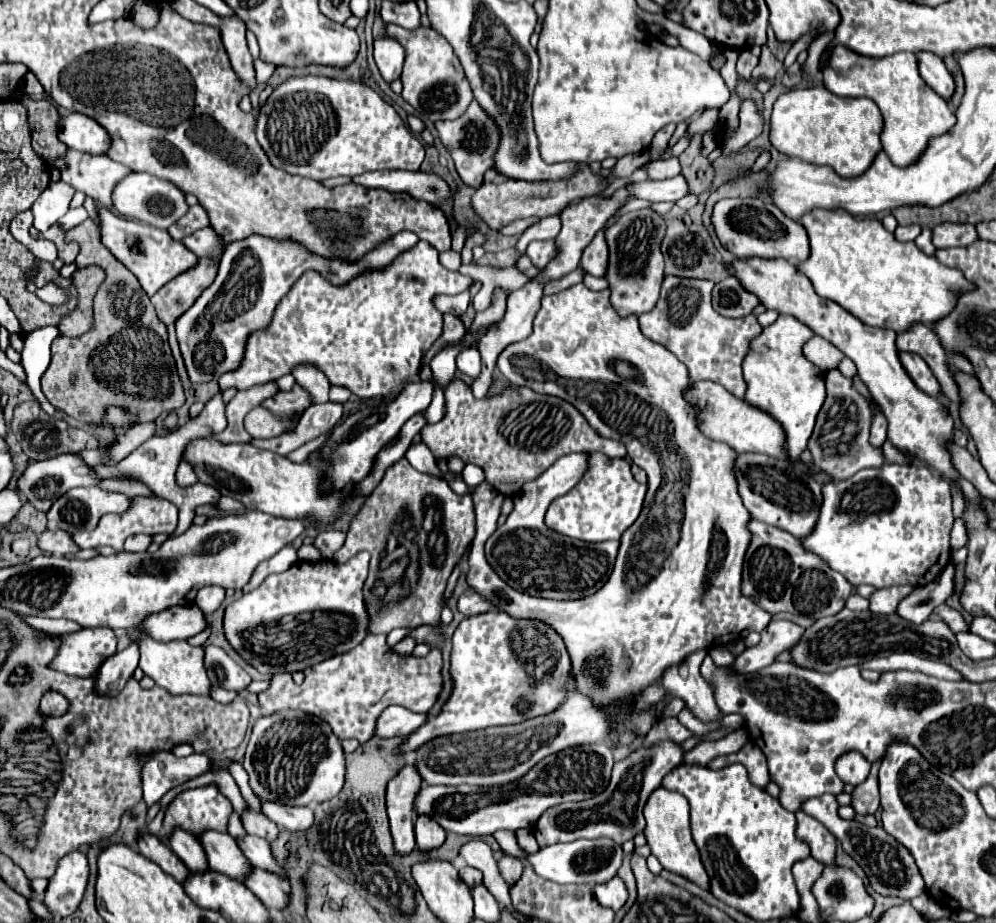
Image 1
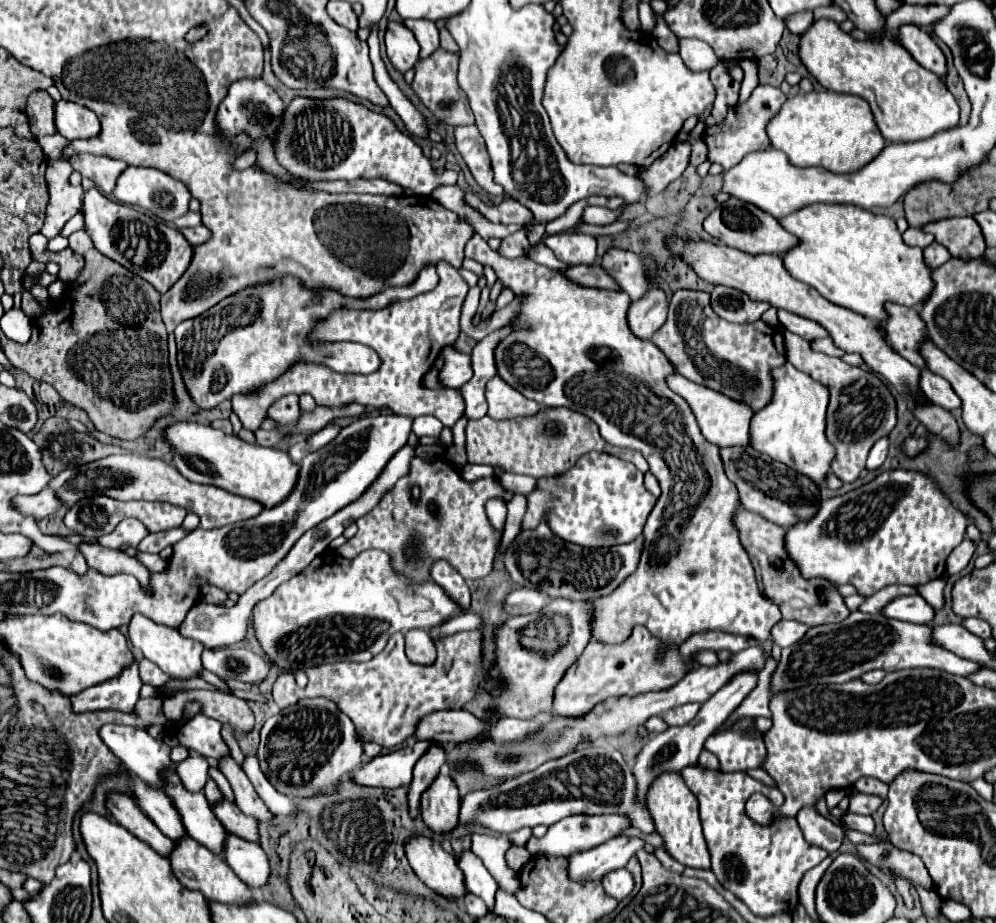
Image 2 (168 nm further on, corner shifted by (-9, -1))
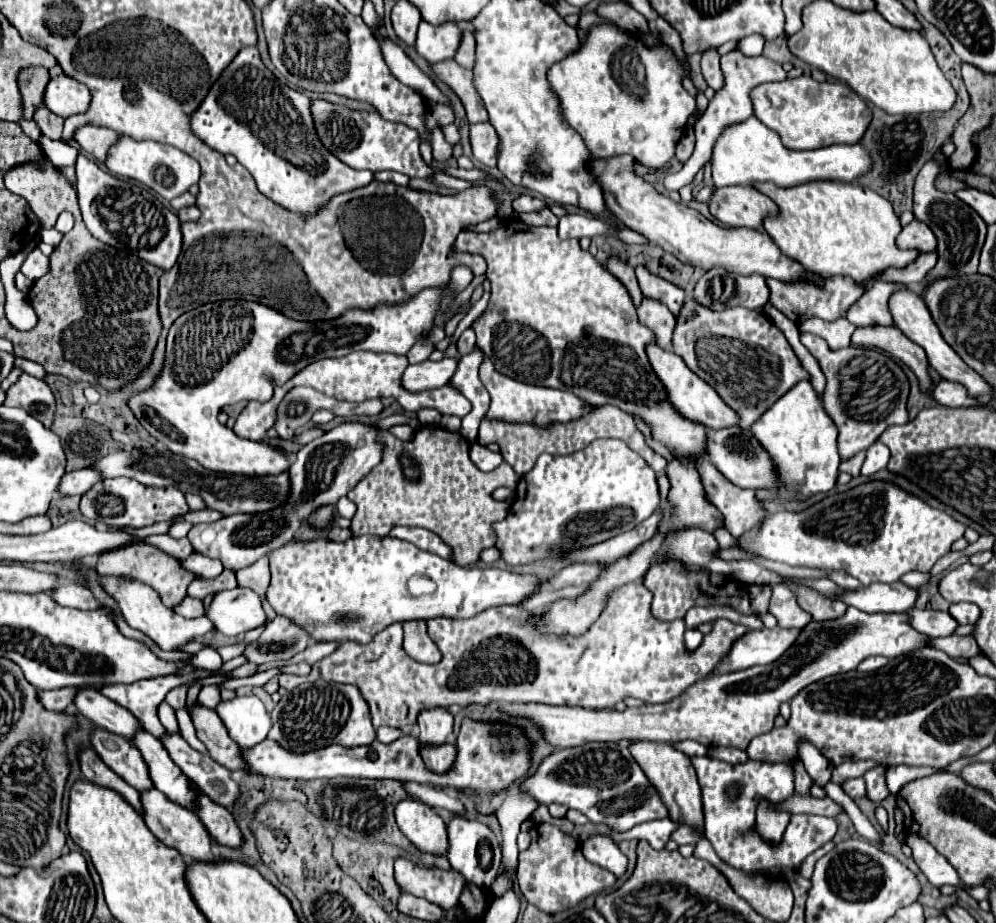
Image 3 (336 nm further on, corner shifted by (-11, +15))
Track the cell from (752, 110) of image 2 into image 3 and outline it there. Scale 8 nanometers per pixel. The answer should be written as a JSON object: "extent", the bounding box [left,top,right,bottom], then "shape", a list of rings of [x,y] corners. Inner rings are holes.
{"extent":[665,50,787,190],"shape":[[[733,50],[725,56],[721,56],[721,70],[725,74],[725,86],[715,94],[715,98],[709,102],[707,110],[703,112],[703,116],[697,120],[697,124],[693,128],[695,136],[697,136],[697,144],[695,144],[695,152],[691,154],[691,158],[685,162],[685,166],[679,172],[665,176],[665,188],[667,190],[679,190],[681,186],[689,184],[693,180],[693,176],[697,174],[697,170],[711,160],[713,144],[717,142],[717,136],[721,136],[721,132],[725,132],[725,128],[729,128],[733,124],[741,124],[741,120],[747,120],[749,116],[755,114],[753,104],[749,100],[751,88],[765,84],[765,82],[775,82],[775,80],[787,78],[787,72],[781,68],[781,64],[767,60],[765,56],[749,58],[749,56],[743,56],[739,50]]]}

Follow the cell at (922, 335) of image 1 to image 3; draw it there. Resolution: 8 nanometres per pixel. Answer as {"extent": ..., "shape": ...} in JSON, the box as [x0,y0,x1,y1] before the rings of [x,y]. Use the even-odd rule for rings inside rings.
{"extent":[847,282,907,326],"shape":[[[873,282],[869,292],[865,292],[853,308],[847,312],[847,320],[855,326],[895,326],[893,316],[889,312],[889,296],[901,288],[907,288],[905,284],[897,282]]]}

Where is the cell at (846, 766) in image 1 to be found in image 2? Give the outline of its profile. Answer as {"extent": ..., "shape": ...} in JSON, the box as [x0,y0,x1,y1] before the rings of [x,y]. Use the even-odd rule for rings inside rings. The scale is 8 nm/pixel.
{"extent":[855,778,889,800],"shape":[[[859,778],[855,782],[855,790],[857,792],[863,792],[863,794],[873,794],[873,796],[879,796],[879,798],[887,800],[889,786],[883,784],[881,780],[875,780],[875,778]]]}

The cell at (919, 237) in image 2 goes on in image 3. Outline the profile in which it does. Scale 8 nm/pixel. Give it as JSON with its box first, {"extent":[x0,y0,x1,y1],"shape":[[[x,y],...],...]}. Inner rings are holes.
{"extent":[897,220,937,252],"shape":[[[913,220],[911,224],[903,226],[901,234],[897,236],[897,244],[899,248],[917,248],[919,252],[931,252],[937,246],[937,238],[925,222]]]}

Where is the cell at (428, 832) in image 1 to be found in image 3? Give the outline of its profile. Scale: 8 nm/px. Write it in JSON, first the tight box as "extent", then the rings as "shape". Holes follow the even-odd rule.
{"extent":[421,744,457,774],"shape":[[[453,744],[441,746],[421,746],[421,758],[425,766],[435,774],[445,774],[453,768],[457,758],[457,748]]]}

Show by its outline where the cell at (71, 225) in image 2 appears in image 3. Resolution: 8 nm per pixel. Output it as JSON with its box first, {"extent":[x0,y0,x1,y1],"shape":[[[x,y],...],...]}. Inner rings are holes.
{"extent":[55,212,74,234],"shape":[[[63,212],[61,216],[58,216],[58,219],[55,224],[55,229],[59,230],[59,232],[63,232],[63,234],[67,234],[74,225],[74,218],[69,214],[69,212]]]}

